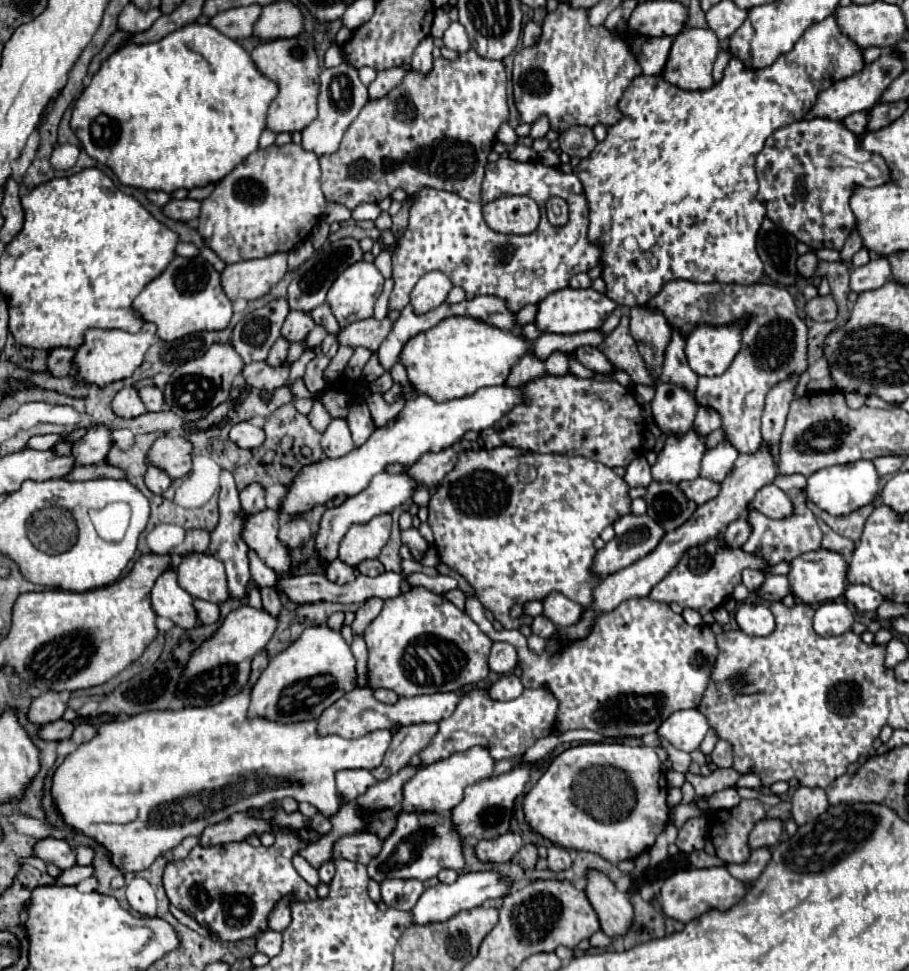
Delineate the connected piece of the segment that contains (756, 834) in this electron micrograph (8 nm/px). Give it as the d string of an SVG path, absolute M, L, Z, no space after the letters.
M764 818L760 822L762 826L756 826L750 834L750 848L756 850L760 846L774 846L784 830L784 822L782 820L772 820L772 818Z

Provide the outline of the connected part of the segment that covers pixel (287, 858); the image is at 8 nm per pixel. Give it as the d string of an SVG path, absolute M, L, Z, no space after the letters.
M276 832L274 834L276 842L272 846L262 846L262 848L252 848L246 840L242 842L228 842L220 846L194 846L188 854L188 858L180 862L170 862L164 870L164 888L170 898L170 902L192 916L200 926L204 926L212 936L218 936L222 942L236 942L242 938L252 938L258 936L266 928L268 914L272 912L274 904L288 896L294 894L300 900L316 900L316 890L308 886L298 872L292 866L292 856L308 846L308 840L302 840L296 836L296 832Z

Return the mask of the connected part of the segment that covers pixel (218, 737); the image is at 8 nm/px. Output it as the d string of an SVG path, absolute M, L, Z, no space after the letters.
M250 686L246 690L242 690L236 696L224 698L222 702L214 704L214 706L206 706L206 708L182 708L182 710L150 710L150 712L142 712L136 716L130 716L126 720L114 720L108 724L102 724L96 732L96 736L84 744L80 744L72 754L68 754L64 758L64 762L56 768L54 776L52 776L52 798L56 804L58 814L62 816L64 824L68 828L72 828L74 832L82 832L84 836L96 840L100 846L104 846L104 850L110 854L110 862L112 866L124 870L124 872L140 872L144 868L148 868L158 856L174 850L184 838L188 836L200 836L202 830L208 824L214 822L222 822L226 820L230 814L236 812L244 812L248 808L264 808L270 800L282 800L286 796L292 796L298 802L310 802L318 808L318 812L322 812L324 816L332 816L338 812L338 808L342 804L346 804L334 786L334 774L338 770L346 770L346 768L376 768L384 754L386 748L390 744L390 736L386 738L386 730L376 730L372 734L366 734L362 738L354 738L354 740L344 740L340 736L320 736L316 732L316 720L312 722L296 722L296 724L280 724L280 722L270 722L266 718L248 718L248 704L250 704Z

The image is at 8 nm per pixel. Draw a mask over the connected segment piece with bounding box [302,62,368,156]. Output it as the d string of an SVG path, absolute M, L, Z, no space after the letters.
M340 64L334 68L324 68L320 72L320 94L318 94L318 116L316 120L302 130L302 148L316 152L316 156L332 154L338 150L340 140L348 126L356 120L360 108L368 102L368 90L358 78L358 70L350 64Z

